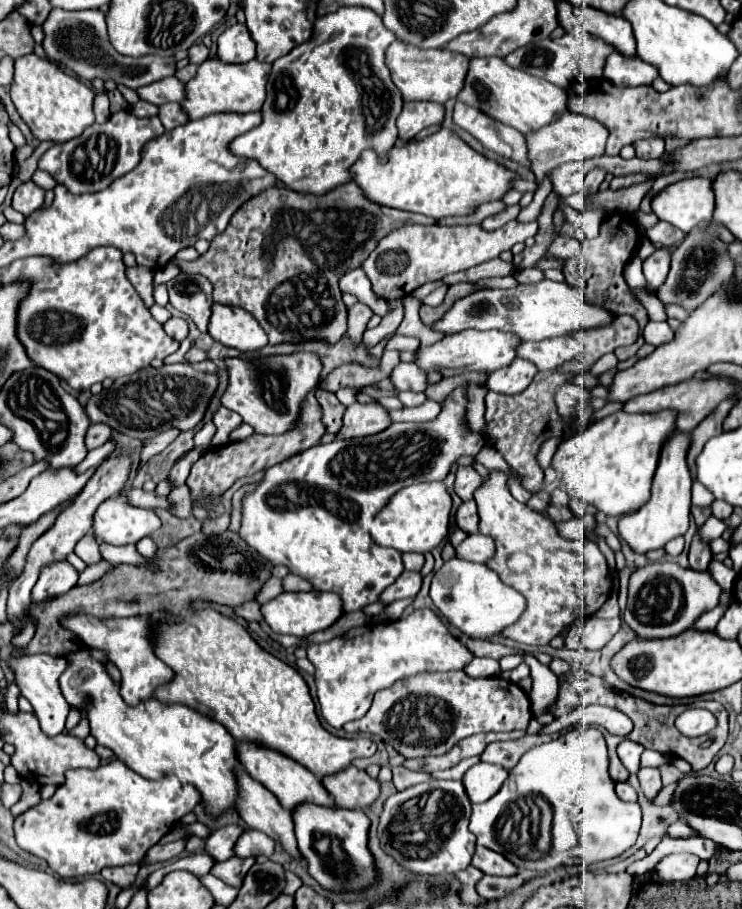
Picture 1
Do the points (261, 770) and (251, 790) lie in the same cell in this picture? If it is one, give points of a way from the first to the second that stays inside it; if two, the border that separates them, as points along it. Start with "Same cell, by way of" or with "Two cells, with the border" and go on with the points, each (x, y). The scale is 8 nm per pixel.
Two cells, with the border (241, 768), (246, 770), (252, 776), (252, 779), (262, 783), (268, 791), (271, 791), (284, 809), (292, 812)

